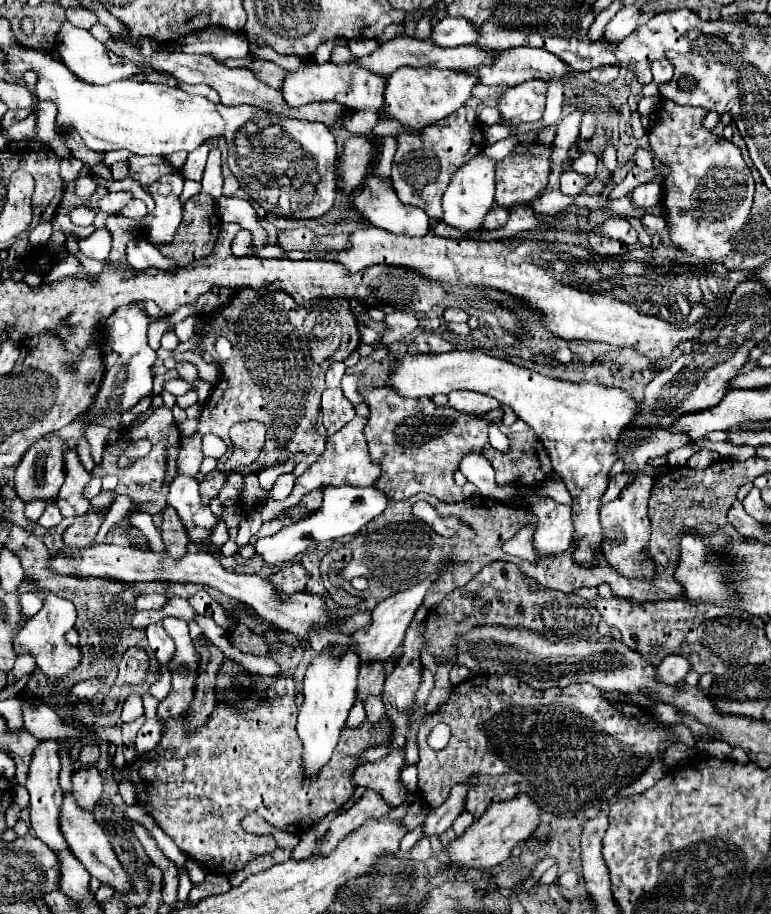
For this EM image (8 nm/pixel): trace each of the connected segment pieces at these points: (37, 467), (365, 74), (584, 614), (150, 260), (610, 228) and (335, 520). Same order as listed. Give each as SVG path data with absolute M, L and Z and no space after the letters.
M46 437L30 447L16 467L14 489L16 495L24 501L46 501L56 503L58 491L62 487L62 451L64 445L58 437Z
M326 61L322 65L302 63L296 69L288 69L282 83L282 95L290 107L302 107L314 101L338 101L354 111L354 115L346 121L346 129L354 135L364 135L364 133L372 135L372 127L378 119L376 111L384 105L384 87L386 87L384 75L362 69L356 63L336 65L332 61Z
M506 561L490 563L490 567L484 567L464 587L454 589L436 607L428 611L428 617L426 617L426 643L428 645L422 651L424 653L422 661L426 663L426 669L430 669L436 679L436 687L430 693L428 707L426 707L428 713L438 711L438 707L446 703L452 691L452 683L448 679L452 663L440 665L434 661L432 655L454 655L458 637L478 625L526 627L526 629L542 631L546 639L570 639L570 643L576 643L576 641L590 639L592 635L598 633L600 615L596 609L588 605L586 599L572 595L572 593L546 589L534 579L526 577L514 563L506 563Z
M132 239L126 247L126 259L134 269L148 269L148 267L156 267L162 269L166 273L170 273L172 269L178 267L178 263L174 259L164 257L150 241L146 239Z
M620 215L608 217L604 223L600 223L598 227L594 227L594 231L600 233L600 235L606 235L606 237L610 235L610 239L618 239L618 241L622 241L626 245L634 245L638 241L636 231L628 223L628 219L620 217Z
M324 485L320 489L324 493L322 505L308 519L294 523L294 525L286 525L276 535L256 541L254 549L270 569L280 569L282 565L296 561L300 555L306 553L306 549L312 545L312 541L322 543L322 541L328 541L328 539L338 539L338 537L344 537L344 535L358 533L360 527L364 527L374 517L378 517L386 509L386 503L388 503L388 499L376 487L354 487L354 485L332 487L332 485Z

